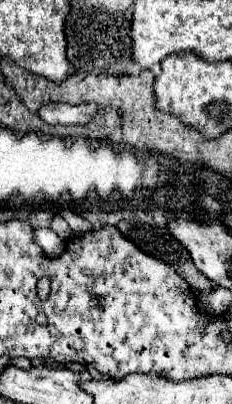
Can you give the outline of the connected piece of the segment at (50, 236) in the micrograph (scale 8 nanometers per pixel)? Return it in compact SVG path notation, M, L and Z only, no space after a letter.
M35 228L33 238L41 246L41 250L47 258L57 258L65 250L65 242L49 228Z

